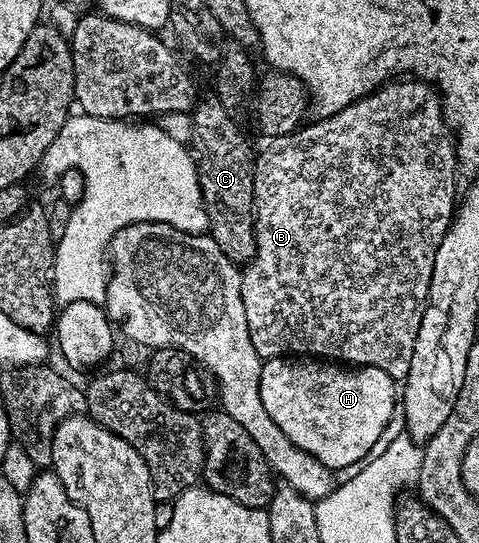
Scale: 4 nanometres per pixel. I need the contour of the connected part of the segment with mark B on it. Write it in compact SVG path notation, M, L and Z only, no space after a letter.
M416 78L394 79L375 89L370 96L339 110L339 114L331 114L316 122L318 124L306 123L286 136L272 137L268 141L269 149L258 151L253 161L253 229L257 232L257 253L244 265L241 274L243 310L247 314L251 342L263 358L308 354L313 358L378 368L394 382L401 382L411 370L411 354L415 354L415 338L419 334L419 322L423 322L425 303L429 297L435 252L439 242L443 242L443 234L449 228L459 200L455 136L445 118L443 101L437 89L432 83Z

